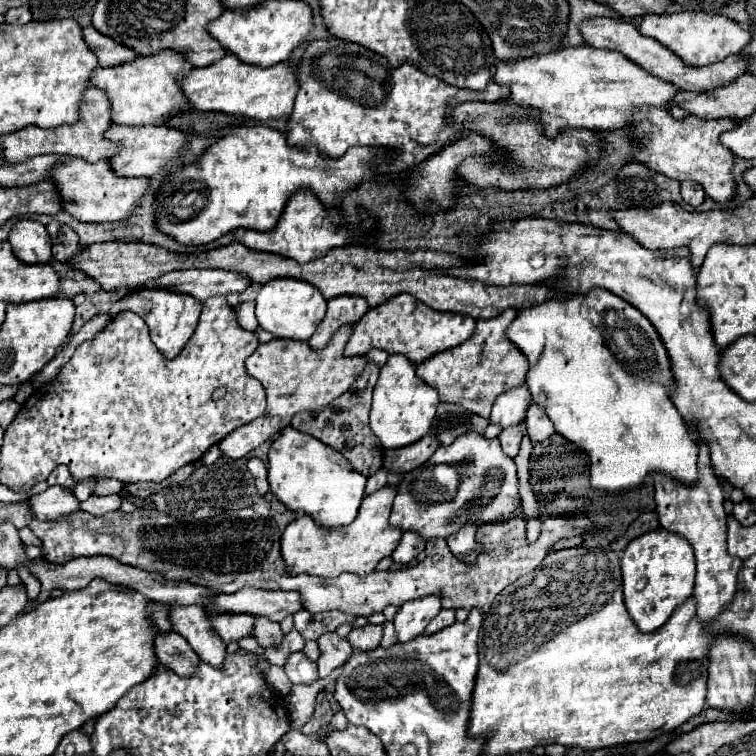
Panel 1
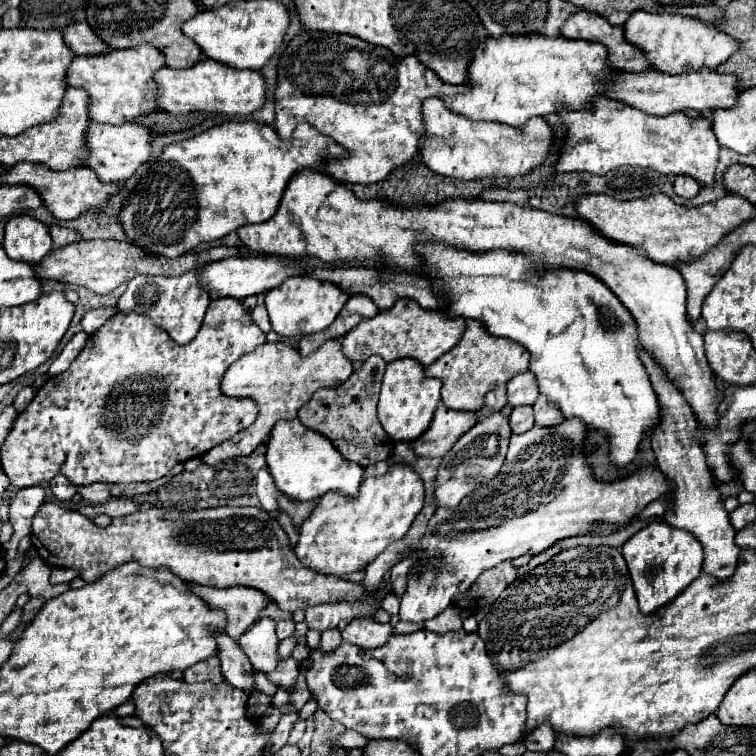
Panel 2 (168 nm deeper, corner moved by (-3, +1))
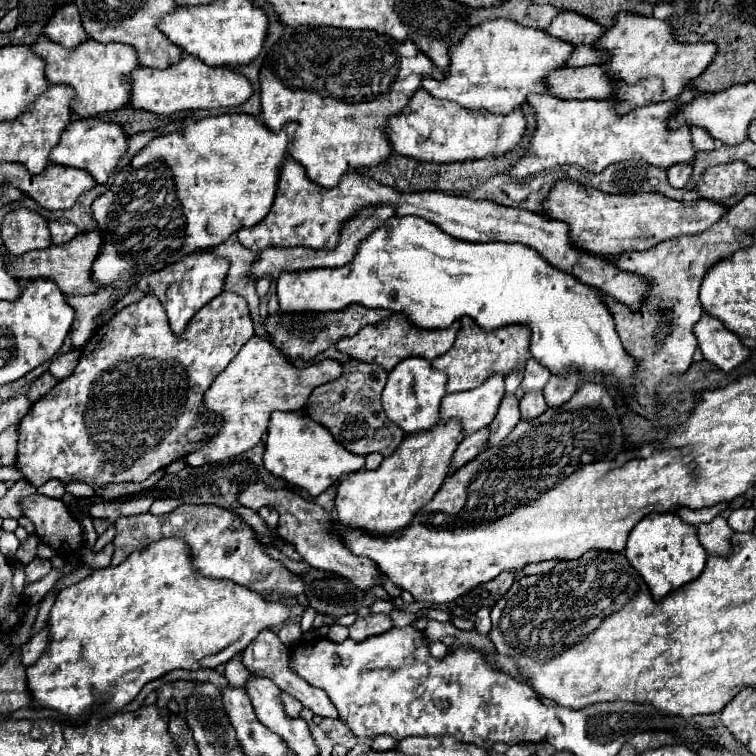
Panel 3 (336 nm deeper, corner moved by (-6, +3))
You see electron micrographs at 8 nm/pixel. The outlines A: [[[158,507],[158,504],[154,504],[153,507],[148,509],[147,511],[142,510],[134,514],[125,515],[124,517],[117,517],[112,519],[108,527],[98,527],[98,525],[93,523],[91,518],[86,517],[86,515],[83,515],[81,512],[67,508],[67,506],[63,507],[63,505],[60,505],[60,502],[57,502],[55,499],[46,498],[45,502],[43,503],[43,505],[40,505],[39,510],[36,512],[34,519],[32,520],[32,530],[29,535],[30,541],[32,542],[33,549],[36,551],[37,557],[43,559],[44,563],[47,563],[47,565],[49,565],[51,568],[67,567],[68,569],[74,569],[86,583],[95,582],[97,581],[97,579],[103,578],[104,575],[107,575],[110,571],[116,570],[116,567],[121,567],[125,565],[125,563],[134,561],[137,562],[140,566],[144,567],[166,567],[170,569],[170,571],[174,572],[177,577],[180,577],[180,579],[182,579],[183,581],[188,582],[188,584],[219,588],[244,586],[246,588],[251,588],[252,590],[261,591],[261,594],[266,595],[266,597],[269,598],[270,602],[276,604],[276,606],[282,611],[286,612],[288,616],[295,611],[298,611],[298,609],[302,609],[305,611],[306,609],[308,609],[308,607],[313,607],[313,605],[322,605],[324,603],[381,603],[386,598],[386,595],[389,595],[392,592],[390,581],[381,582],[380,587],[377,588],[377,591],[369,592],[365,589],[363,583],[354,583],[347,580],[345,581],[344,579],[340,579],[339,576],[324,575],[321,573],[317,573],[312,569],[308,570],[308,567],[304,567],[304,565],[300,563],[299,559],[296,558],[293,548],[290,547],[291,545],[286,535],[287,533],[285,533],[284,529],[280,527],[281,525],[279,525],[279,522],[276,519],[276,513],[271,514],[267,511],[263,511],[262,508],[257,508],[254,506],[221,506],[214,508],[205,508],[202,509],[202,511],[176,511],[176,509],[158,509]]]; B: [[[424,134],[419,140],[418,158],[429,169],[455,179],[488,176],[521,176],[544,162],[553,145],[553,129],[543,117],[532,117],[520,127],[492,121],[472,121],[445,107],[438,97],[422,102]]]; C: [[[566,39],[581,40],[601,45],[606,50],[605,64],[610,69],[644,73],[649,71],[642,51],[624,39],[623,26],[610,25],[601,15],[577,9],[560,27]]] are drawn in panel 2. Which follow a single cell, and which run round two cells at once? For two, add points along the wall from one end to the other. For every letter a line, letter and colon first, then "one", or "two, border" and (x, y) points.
A: one
B: one
C: one

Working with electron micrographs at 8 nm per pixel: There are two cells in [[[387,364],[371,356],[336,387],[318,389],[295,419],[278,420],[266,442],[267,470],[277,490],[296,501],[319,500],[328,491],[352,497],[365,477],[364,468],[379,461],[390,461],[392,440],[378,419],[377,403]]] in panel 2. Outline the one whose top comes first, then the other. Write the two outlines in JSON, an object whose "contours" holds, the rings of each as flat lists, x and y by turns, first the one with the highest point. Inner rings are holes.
{"contours":[[[378,355,371,356,362,363,360,369,353,371,350,378,345,379,344,383,339,383,336,387,325,387,315,391,312,398,300,408,297,416,297,419,300,419,304,426,312,428,312,430,316,430,330,439,332,445,336,447,340,455,344,456,344,459,358,463,362,468,379,461,390,461,391,454,393,454,394,443,384,431,377,414,381,382,386,367,387,364,384,359]],[[297,418,278,420,274,424,266,442,265,460,277,490,296,501,319,500,328,491,338,491,352,497,357,494,360,483,365,478,361,465,344,459,330,439,304,426]]]}

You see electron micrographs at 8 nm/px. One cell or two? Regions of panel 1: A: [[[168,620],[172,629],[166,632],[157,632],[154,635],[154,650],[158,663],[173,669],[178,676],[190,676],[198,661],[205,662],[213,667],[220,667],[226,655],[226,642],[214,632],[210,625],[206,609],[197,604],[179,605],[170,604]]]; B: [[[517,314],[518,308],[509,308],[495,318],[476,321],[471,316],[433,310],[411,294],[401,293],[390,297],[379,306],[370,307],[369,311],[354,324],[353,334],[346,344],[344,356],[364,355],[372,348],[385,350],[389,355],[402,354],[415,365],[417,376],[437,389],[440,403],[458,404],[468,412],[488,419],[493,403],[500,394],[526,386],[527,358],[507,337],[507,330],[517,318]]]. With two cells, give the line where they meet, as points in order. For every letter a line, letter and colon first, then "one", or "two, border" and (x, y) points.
A: two, border (171, 629), (176, 631), (188, 643), (200, 660)
B: two, border (476, 321), (474, 331), (467, 340), (456, 346), (438, 351), (415, 365)

